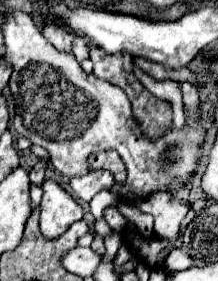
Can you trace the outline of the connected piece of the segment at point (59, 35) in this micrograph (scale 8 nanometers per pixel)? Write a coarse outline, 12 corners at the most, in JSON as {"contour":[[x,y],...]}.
{"contour":[[46,23],[44,37],[60,49],[70,51],[74,35],[58,23]]}

